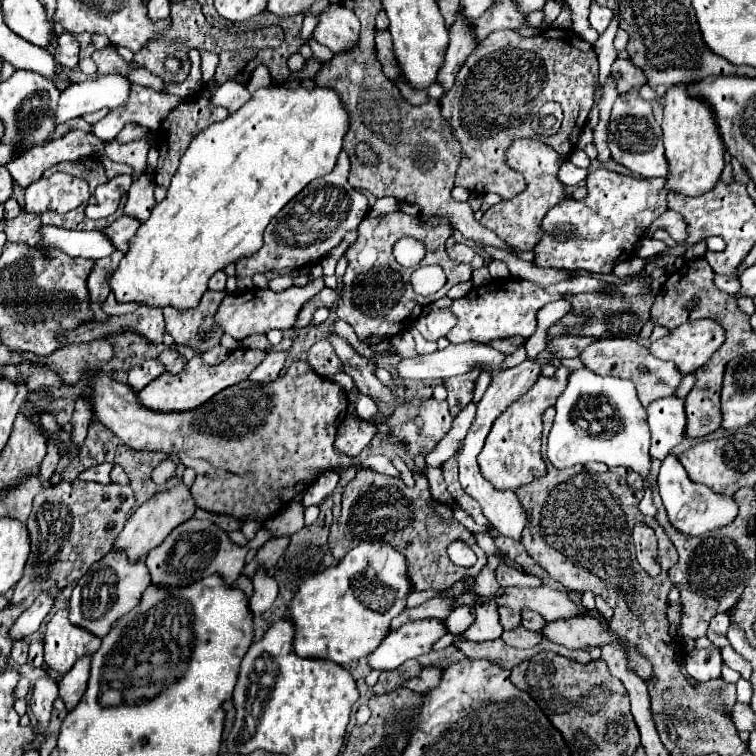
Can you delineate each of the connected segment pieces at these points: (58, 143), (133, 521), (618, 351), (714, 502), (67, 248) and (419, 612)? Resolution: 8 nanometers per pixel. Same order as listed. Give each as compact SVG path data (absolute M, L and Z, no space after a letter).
M69 131L61 139L37 145L23 157L7 163L7 171L19 187L29 187L39 181L43 171L61 161L75 161L83 155L103 155L105 143L85 131Z
M179 483L175 485L171 491L167 493L159 493L155 497L151 497L149 501L145 501L127 521L127 525L123 527L123 531L115 537L113 541L113 549L117 551L125 551L127 553L127 559L131 563L143 559L151 549L155 549L177 525L181 525L183 521L191 519L193 513L195 513L195 503L193 503L193 497L191 497L191 491Z
M599 339L599 341L591 343L589 347L585 347L579 353L579 359L583 361L583 365L587 369L591 369L597 375L613 375L613 377L633 381L643 407L647 407L653 399L671 397L683 379L683 375L675 367L675 363L653 357L649 353L649 349L641 347L635 339Z
M667 455L663 459L657 481L659 481L659 493L661 493L661 499L663 499L665 511L669 515L669 521L683 535L691 535L691 537L703 535L707 531L725 527L727 523L731 523L737 517L739 507L737 507L735 499L727 497L727 495L719 495L705 485L693 483L687 477L687 473L683 471L683 465L679 463L679 459L675 455Z
M43 225L41 233L47 243L59 247L71 257L85 257L85 259L99 259L107 257L115 251L113 243L107 235L99 231L69 231L69 229L55 229L51 225Z
M433 597L429 601L425 601L423 605L415 607L415 609L405 609L403 613L399 613L393 621L391 621L391 629L401 627L405 621L419 621L419 619L445 619L451 613L449 603L453 601L453 597L443 599L443 597Z

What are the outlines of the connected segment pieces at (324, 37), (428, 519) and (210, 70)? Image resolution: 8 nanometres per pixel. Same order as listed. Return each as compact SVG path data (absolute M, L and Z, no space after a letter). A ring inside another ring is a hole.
M329 5L321 15L321 21L317 29L313 31L313 37L317 43L329 47L335 55L347 53L357 47L359 41L359 19L351 9L345 9L343 5L335 7Z
M359 471L355 475L355 479L351 479L343 491L343 499L341 499L341 515L339 519L331 525L331 533L329 533L329 547L335 559L343 559L347 555L349 549L357 547L363 541L387 541L391 547L399 549L399 553L407 559L407 577L411 579L411 587L413 591L427 591L427 589L447 589L451 587L455 581L467 579L467 577L477 577L479 571L487 565L487 555L485 551L477 545L475 537L471 531L467 531L455 517L449 505L437 503L433 501L431 493L429 493L429 481L423 475L415 475L415 487L405 487L403 481L399 477L387 477L387 475L379 475L375 471ZM455 539L465 541L477 555L477 563L469 569L465 567L457 567L451 563L449 555L447 555L447 545Z
M201 51L201 73L205 83L211 81L211 77L215 75L215 67L217 67L217 55L209 51Z

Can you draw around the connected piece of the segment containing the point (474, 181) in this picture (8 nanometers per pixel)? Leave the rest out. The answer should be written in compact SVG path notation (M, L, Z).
M547 29L545 33L525 39L515 31L495 31L487 39L483 39L475 51L467 57L461 67L453 89L441 99L441 111L453 129L455 139L459 139L463 147L461 163L455 175L455 185L469 189L471 193L497 193L501 199L511 199L525 191L525 179L521 173L511 171L505 163L505 149L517 137L531 137L531 121L537 115L539 107L547 101L557 101L563 107L565 119L561 131L551 137L543 137L543 143L551 145L559 155L567 157L577 145L577 137L587 123L587 115L593 107L593 91L597 85L599 63L593 47L581 39L577 39L571 31L563 29Z

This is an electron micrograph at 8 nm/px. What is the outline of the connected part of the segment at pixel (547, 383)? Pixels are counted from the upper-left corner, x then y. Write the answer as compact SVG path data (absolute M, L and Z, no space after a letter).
M557 367L553 377L539 377L535 385L519 399L515 401L495 423L491 433L487 435L485 447L479 453L479 469L481 475L497 489L517 489L519 485L525 485L533 481L535 477L543 477L547 473L545 461L541 457L541 417L547 407L551 407L557 397L563 393L563 387L567 385L567 375L571 371L567 367Z

